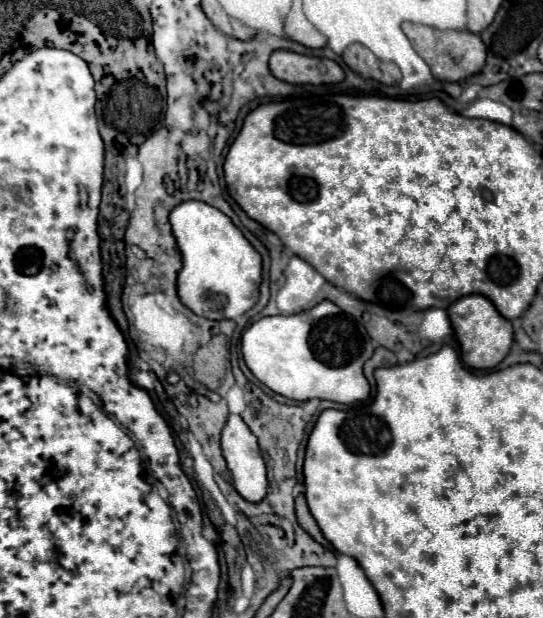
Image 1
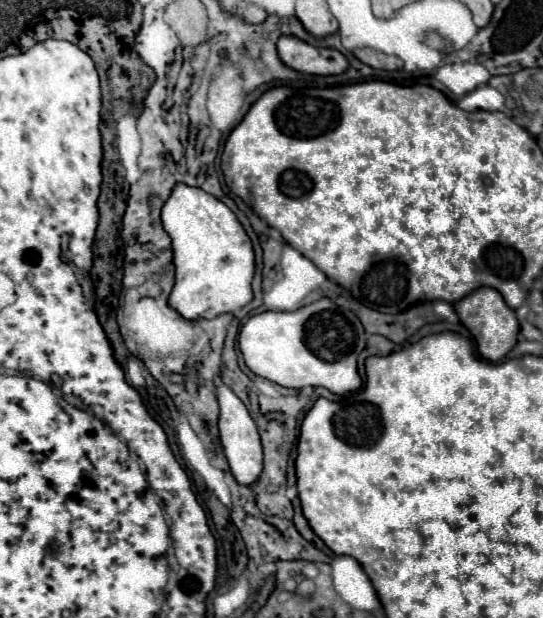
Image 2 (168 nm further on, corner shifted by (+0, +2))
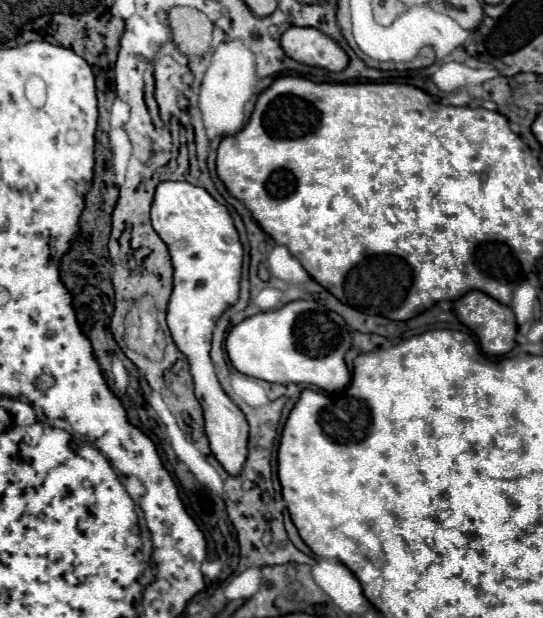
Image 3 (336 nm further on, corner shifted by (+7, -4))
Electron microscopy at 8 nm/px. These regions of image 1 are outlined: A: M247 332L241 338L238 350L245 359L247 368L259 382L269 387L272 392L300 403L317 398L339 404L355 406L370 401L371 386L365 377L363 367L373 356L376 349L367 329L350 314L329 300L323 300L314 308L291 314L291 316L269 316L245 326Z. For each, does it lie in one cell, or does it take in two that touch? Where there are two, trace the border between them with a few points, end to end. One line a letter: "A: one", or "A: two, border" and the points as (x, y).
A: one

